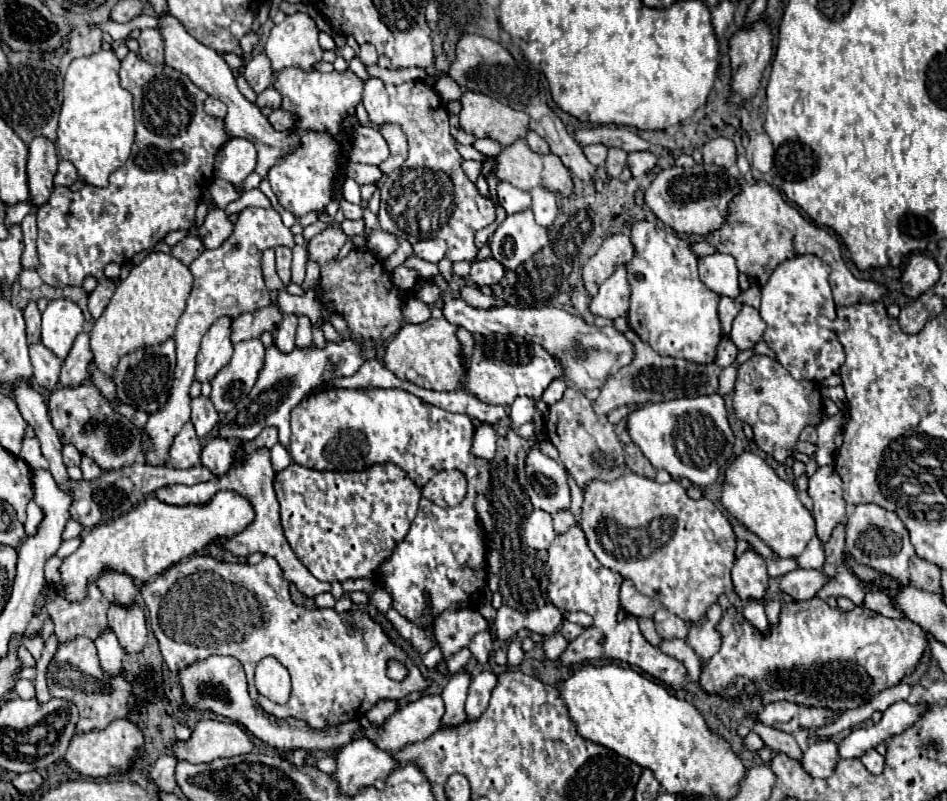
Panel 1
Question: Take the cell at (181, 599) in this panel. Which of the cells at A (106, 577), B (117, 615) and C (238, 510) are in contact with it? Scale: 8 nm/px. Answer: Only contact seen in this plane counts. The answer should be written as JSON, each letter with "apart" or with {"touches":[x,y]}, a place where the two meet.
{"A":{"touches":[137,588]},"B":{"touches":[145,612]},"C":{"touches":[165,569]}}

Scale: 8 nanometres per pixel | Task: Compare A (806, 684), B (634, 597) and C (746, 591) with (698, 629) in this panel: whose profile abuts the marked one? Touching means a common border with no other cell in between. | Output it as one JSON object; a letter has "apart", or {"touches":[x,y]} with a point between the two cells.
{"A":{"touches":[718,635]},"B":"apart","C":"apart"}

